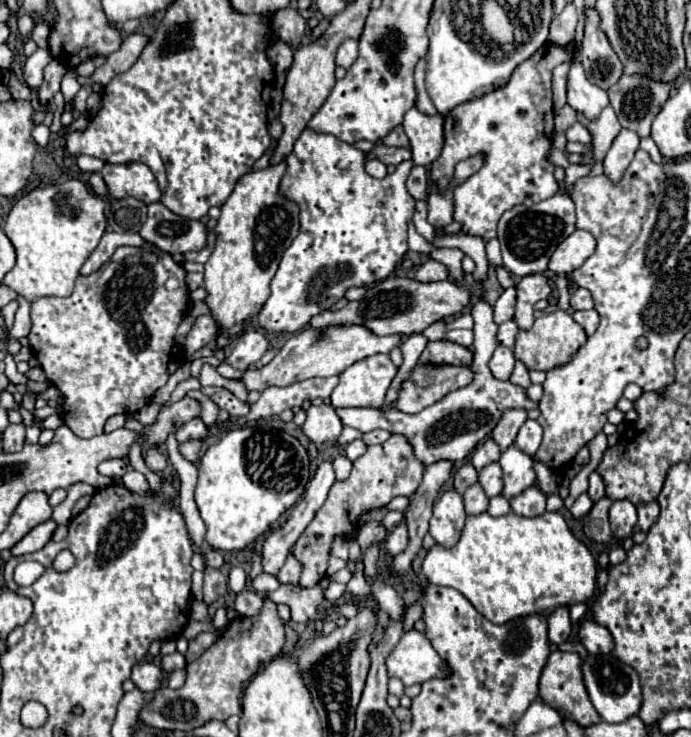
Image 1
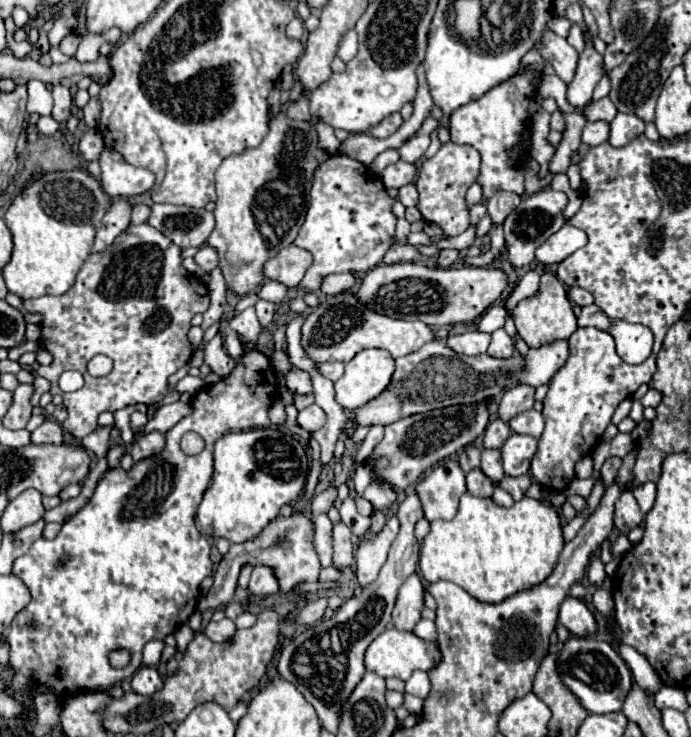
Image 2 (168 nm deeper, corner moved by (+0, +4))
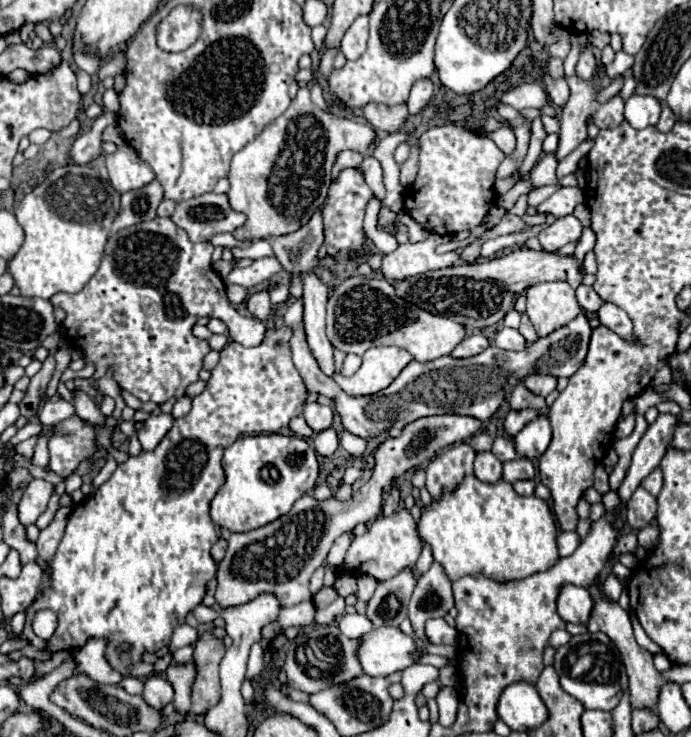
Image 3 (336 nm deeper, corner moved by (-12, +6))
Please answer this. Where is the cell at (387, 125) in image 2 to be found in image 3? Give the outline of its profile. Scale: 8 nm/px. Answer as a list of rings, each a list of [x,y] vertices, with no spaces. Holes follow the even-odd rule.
[[[368,104],[364,106],[364,118],[380,132],[400,132],[406,118],[408,118],[408,108],[406,104],[400,106],[384,106],[384,104]]]

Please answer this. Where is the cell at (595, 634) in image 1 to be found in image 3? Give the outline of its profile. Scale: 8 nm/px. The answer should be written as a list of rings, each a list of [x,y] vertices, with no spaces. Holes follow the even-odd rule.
[[[564,586],[560,590],[558,614],[564,622],[586,626],[590,616],[592,616],[592,608],[594,608],[594,600],[592,600],[592,594],[586,588]]]

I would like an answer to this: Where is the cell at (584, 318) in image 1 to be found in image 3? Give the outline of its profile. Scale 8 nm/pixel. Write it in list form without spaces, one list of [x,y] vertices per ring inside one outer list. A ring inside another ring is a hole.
[[[606,302],[606,304],[600,306],[600,310],[596,314],[598,314],[600,324],[610,328],[612,332],[616,332],[620,338],[624,338],[624,340],[636,340],[634,324],[632,324],[628,314],[620,306]]]

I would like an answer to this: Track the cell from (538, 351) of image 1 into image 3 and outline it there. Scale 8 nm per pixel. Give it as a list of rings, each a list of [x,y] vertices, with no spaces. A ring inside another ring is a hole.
[[[542,282],[526,292],[526,314],[536,328],[538,336],[548,336],[554,330],[572,322],[580,312],[574,288],[568,282]]]

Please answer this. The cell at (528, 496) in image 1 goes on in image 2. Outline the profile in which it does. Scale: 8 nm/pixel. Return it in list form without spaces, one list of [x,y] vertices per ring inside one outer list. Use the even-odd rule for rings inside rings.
[[[504,476],[504,480],[500,480],[498,484],[500,488],[504,488],[506,492],[510,492],[514,496],[514,500],[524,498],[524,490],[530,486],[530,476]]]

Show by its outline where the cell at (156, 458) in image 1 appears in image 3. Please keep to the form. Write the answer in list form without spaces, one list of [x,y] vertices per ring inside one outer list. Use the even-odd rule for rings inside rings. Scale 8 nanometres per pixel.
[[[158,414],[146,420],[144,428],[138,432],[138,440],[144,450],[154,450],[160,440],[170,432],[172,428],[172,414]]]

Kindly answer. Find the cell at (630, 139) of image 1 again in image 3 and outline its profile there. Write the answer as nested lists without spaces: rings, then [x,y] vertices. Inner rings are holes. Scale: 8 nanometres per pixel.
[[[632,94],[626,100],[624,118],[636,130],[646,128],[646,126],[656,126],[658,118],[660,118],[660,102],[656,102],[656,98]]]

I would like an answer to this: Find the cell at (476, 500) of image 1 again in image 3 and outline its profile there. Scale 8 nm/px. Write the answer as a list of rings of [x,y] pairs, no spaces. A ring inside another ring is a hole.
[[[492,452],[478,454],[474,462],[474,476],[486,484],[496,484],[502,480],[502,462]]]

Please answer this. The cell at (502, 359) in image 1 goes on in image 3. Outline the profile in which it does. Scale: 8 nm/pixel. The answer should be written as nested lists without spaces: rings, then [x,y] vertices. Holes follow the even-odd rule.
[[[502,328],[496,338],[494,338],[494,344],[502,350],[524,350],[526,346],[526,340],[520,336],[518,330],[514,328]]]

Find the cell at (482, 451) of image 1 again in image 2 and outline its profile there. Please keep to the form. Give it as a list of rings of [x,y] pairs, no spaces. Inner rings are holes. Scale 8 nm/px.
[[[500,418],[490,422],[486,428],[486,434],[484,434],[484,448],[500,448],[510,434],[512,434],[512,430],[510,430],[508,422],[504,422]]]

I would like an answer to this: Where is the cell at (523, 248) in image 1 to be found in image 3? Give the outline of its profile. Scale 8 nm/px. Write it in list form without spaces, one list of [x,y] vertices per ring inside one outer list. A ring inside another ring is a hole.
[[[560,188],[540,206],[536,206],[536,210],[542,214],[552,214],[554,218],[564,218],[572,214],[572,210],[582,202],[584,202],[584,194],[580,188]]]

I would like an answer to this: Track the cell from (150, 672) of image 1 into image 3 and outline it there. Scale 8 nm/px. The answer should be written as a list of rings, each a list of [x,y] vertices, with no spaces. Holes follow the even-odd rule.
[[[152,674],[144,680],[142,696],[152,708],[164,708],[166,704],[172,702],[174,690],[172,690],[172,684],[162,674]]]

